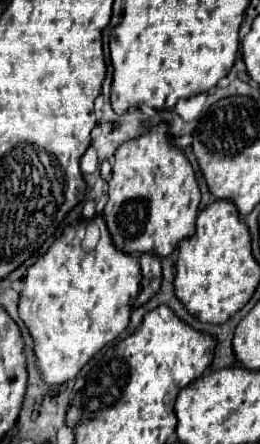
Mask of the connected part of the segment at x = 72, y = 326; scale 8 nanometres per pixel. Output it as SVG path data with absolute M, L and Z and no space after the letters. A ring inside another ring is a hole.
M102 216L96 218L100 228L98 246L94 252L86 252L80 246L86 224L82 220L78 226L64 230L62 238L28 268L20 292L18 312L34 340L40 376L50 386L72 380L98 350L126 330L132 304L140 292L138 256L114 248Z

